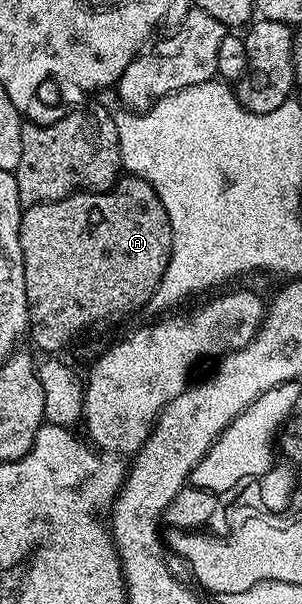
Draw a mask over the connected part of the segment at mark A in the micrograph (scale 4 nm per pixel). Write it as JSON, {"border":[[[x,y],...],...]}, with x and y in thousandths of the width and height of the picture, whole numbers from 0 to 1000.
{"border":[[[411,291],[364,315],[235,321],[205,331],[89,343],[66,356],[66,402],[73,404],[73,430],[86,457],[99,560],[119,565],[126,578],[149,579],[159,586],[185,586],[195,579],[219,578],[288,540],[305,540],[315,533],[344,533],[354,526],[397,526],[407,520],[437,520],[447,513],[464,513],[477,505],[503,500],[510,483],[523,477],[523,470],[550,450],[550,437],[563,430],[563,411],[570,409],[563,358],[550,358],[550,344],[536,344],[536,331],[523,331],[523,318],[510,318],[510,311],[497,305],[483,305],[483,298]]]}

